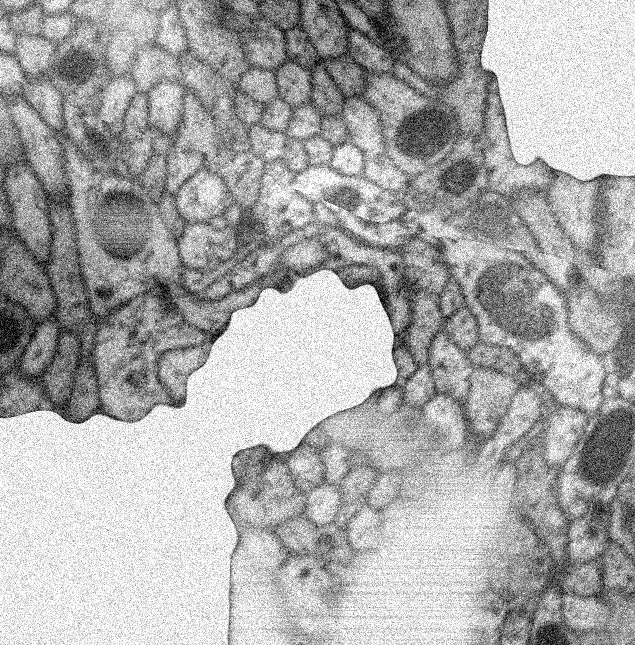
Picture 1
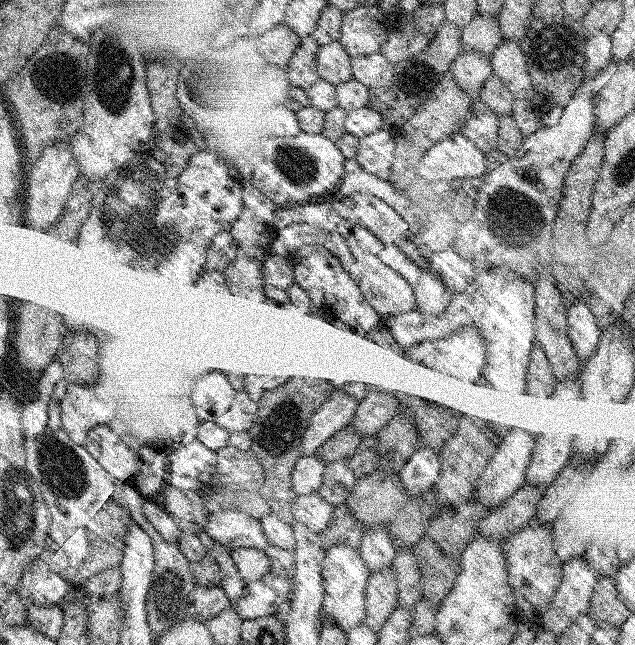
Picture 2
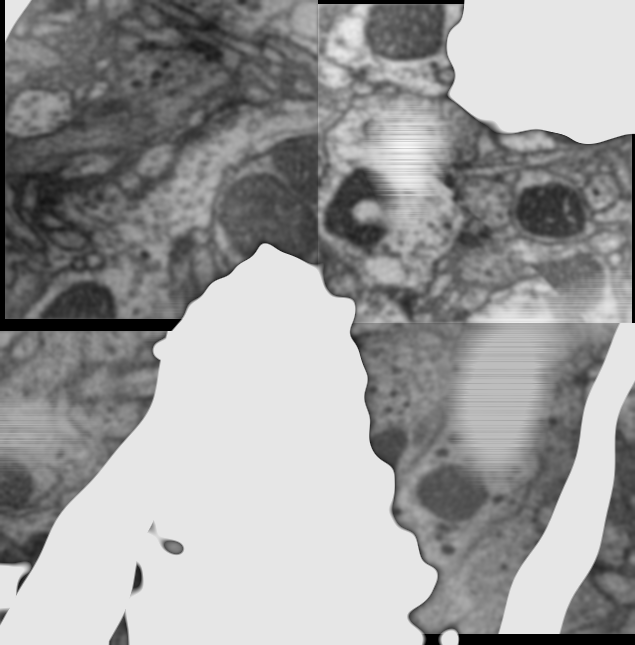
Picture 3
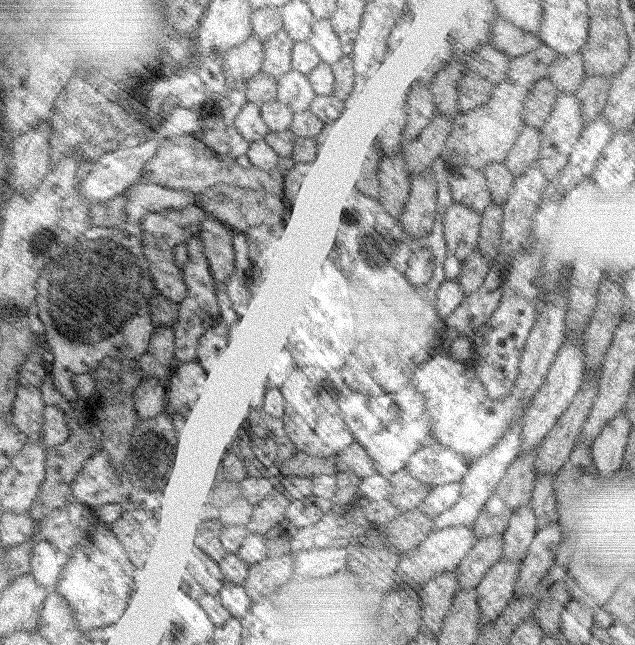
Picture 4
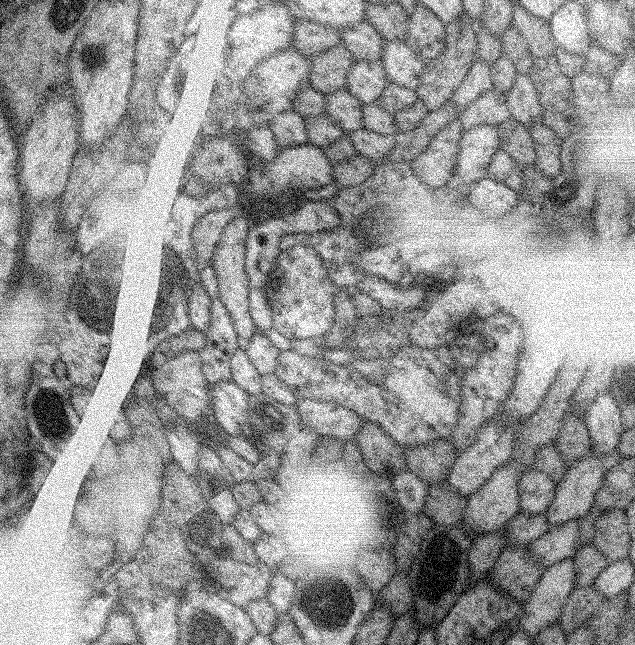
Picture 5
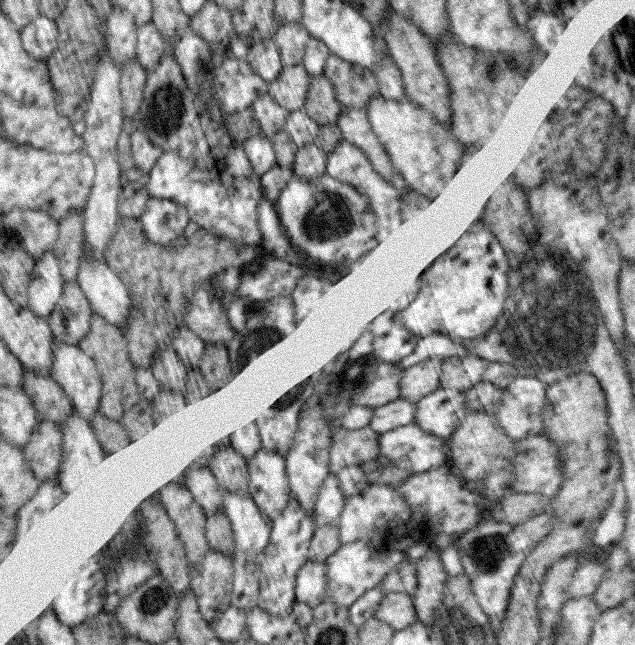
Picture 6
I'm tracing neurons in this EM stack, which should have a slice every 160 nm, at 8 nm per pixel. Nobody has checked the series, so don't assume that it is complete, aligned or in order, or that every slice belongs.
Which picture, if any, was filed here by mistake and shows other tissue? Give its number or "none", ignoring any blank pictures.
3

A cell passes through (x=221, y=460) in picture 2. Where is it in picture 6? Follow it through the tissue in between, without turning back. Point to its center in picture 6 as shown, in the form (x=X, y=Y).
(x=350, y=447)

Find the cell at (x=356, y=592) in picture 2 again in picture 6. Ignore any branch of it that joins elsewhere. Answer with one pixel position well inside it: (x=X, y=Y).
(x=252, y=531)

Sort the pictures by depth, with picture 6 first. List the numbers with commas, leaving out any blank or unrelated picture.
6, 2, 1, 5, 4

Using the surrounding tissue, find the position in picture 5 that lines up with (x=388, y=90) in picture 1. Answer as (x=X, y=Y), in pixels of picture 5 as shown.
(x=249, y=44)

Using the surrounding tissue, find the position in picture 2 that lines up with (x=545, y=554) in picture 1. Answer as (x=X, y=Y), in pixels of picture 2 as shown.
(x=74, y=589)

